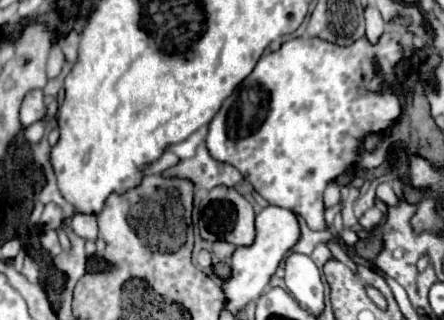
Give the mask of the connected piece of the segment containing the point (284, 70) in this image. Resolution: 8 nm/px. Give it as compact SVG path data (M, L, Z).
M394 17L378 43L370 43L366 35L346 47L318 37L310 41L296 37L282 43L278 51L262 55L254 71L234 89L212 119L206 135L208 151L218 161L234 165L252 189L270 205L294 211L304 217L308 227L314 231L330 231L332 225L326 223L322 205L326 185L358 161L360 143L368 133L382 133L390 129L402 115L402 103L394 87L394 69L418 51L414 35L404 31L408 25L408 17Z

